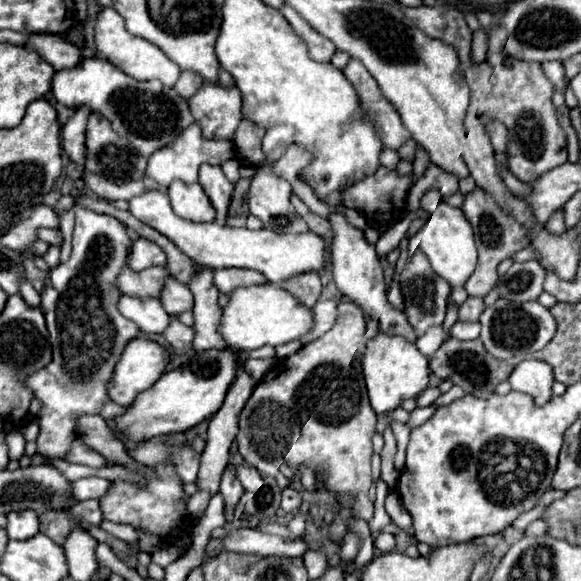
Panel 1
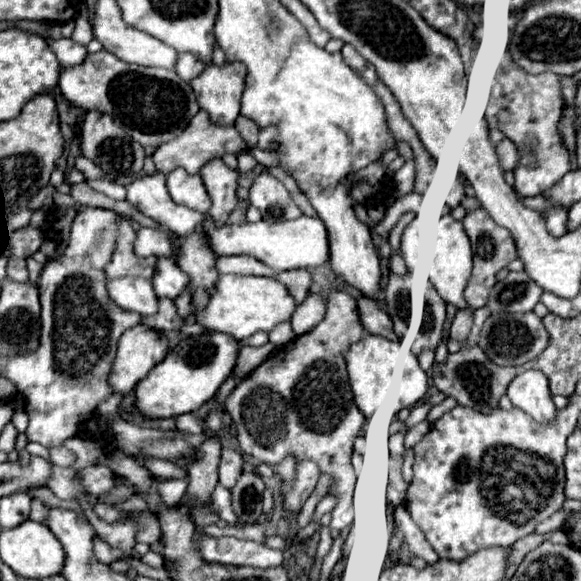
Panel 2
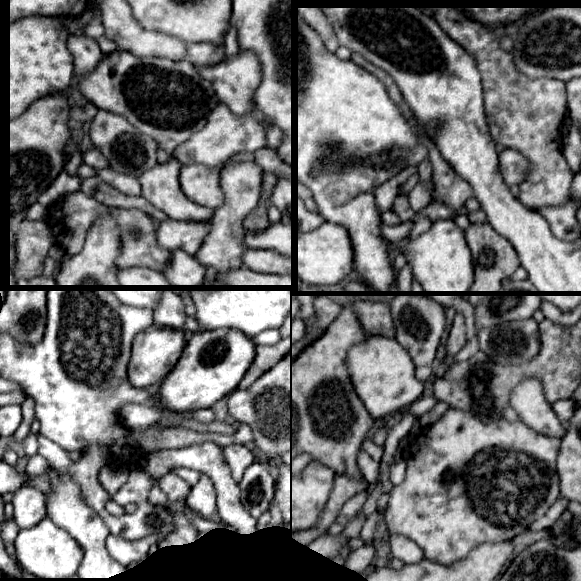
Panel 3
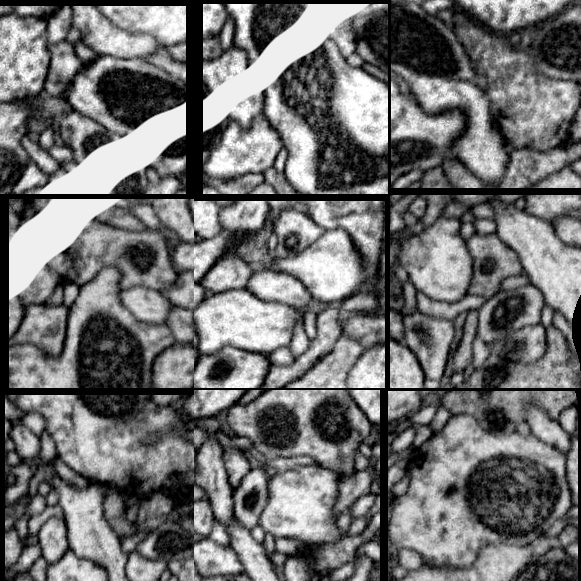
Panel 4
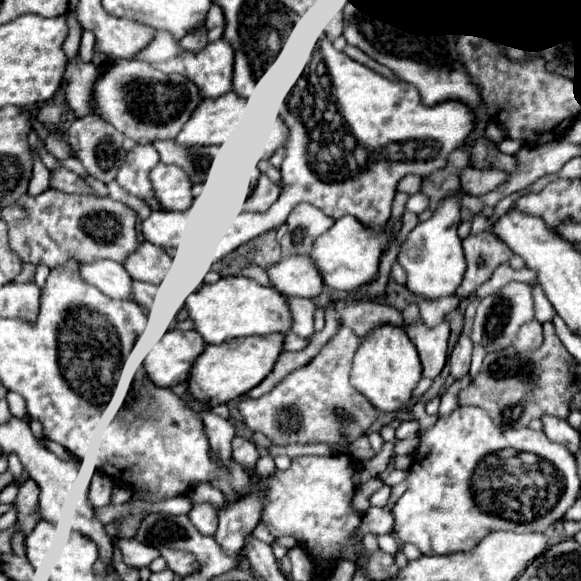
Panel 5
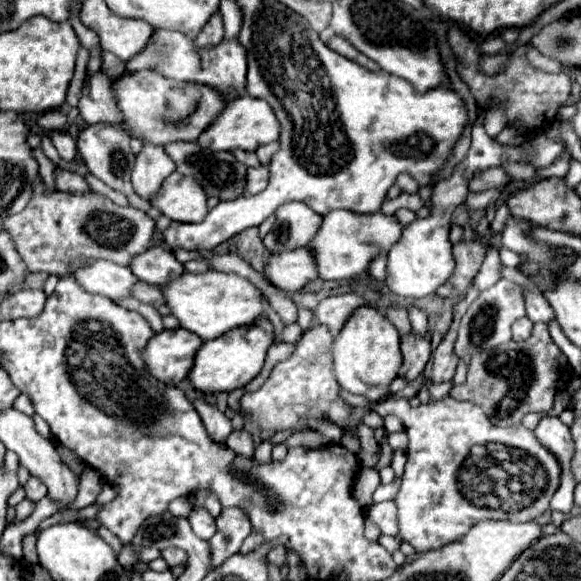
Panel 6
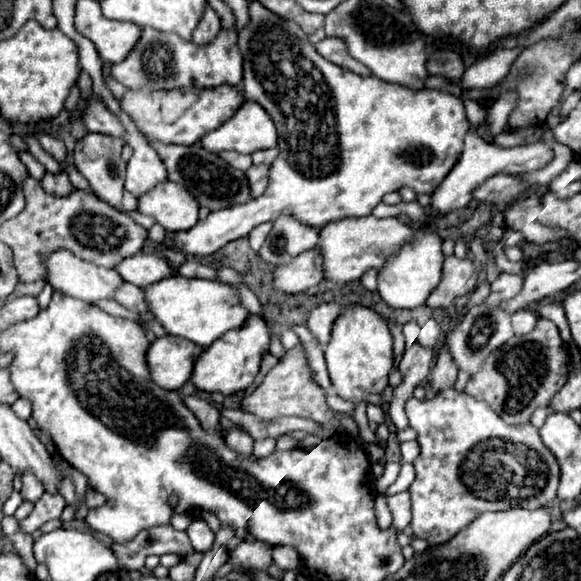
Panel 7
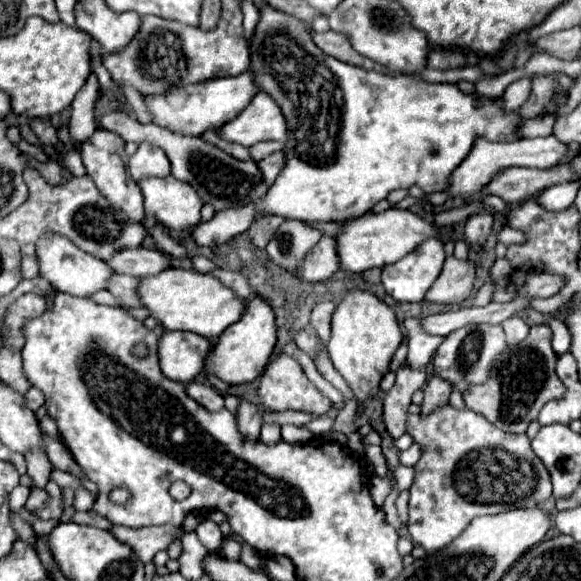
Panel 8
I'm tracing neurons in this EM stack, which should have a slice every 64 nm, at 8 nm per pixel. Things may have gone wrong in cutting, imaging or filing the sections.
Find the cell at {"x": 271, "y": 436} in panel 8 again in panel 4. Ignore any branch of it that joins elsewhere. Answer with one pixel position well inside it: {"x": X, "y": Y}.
{"x": 251, "y": 498}

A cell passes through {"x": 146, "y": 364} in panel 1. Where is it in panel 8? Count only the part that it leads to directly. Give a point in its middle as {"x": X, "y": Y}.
{"x": 182, "y": 356}

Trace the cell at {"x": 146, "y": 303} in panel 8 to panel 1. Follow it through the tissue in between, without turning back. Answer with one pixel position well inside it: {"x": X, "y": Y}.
{"x": 267, "y": 314}

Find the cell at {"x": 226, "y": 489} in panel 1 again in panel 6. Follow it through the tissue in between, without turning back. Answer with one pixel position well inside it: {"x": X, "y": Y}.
{"x": 242, "y": 442}

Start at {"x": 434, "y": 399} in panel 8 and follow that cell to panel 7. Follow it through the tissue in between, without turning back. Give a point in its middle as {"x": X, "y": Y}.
{"x": 445, "y": 376}

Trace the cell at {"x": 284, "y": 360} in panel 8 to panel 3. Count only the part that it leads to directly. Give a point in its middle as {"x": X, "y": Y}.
{"x": 311, "y": 407}

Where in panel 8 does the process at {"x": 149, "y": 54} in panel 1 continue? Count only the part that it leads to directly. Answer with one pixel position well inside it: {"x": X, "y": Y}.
{"x": 113, "y": 31}

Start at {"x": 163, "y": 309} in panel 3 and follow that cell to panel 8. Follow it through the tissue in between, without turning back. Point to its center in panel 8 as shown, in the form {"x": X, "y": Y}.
{"x": 124, "y": 287}

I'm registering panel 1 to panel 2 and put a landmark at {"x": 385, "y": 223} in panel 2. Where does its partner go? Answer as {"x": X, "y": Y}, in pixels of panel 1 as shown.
{"x": 391, "y": 235}

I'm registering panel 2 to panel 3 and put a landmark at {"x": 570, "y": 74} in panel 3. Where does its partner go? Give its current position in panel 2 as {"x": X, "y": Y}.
{"x": 574, "y": 70}

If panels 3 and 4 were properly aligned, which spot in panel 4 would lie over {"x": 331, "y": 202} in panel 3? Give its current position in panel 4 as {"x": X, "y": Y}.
{"x": 331, "y": 213}

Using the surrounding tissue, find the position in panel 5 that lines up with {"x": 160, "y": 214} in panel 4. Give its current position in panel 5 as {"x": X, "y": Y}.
{"x": 124, "y": 186}

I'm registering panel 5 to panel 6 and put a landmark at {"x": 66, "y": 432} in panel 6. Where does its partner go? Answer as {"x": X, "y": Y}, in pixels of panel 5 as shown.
{"x": 62, "y": 430}

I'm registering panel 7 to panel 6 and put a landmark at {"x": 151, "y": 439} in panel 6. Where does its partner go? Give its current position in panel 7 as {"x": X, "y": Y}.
{"x": 145, "y": 445}

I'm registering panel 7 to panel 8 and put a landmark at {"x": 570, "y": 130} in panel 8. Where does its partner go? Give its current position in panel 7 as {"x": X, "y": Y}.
{"x": 564, "y": 136}

